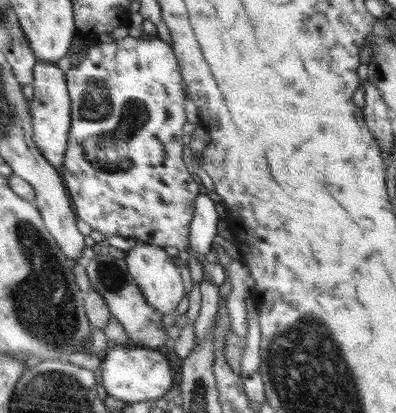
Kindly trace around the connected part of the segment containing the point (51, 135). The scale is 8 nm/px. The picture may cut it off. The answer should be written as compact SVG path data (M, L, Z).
M37 62L34 65L33 87L34 97L30 103L31 127L33 141L47 159L47 162L59 171L63 166L63 157L68 142L68 131L71 125L71 100L68 94L65 71L61 70L56 63Z

